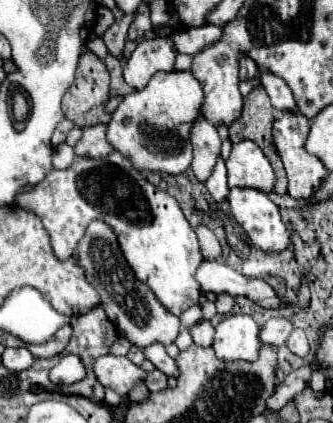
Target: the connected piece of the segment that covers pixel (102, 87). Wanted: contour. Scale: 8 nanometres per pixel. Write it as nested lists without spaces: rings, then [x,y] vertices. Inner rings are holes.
[[[85,50],[79,58],[77,76],[73,86],[63,98],[65,116],[75,122],[77,128],[109,122],[111,114],[105,112],[109,100],[109,72],[103,60],[91,50]]]

